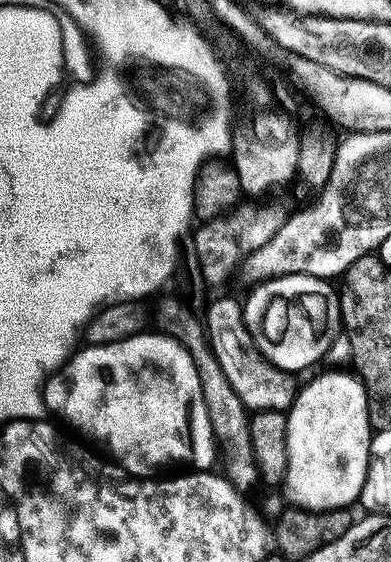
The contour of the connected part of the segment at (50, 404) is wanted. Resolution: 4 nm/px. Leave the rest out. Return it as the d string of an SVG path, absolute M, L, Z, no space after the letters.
M160 331L145 332L115 343L86 344L78 348L45 382L43 396L46 410L74 425L83 436L105 445L104 452L128 473L145 475L172 461L186 461L189 464L186 466L197 471L212 470L213 461L215 465L213 428L195 363L189 352L173 337Z

